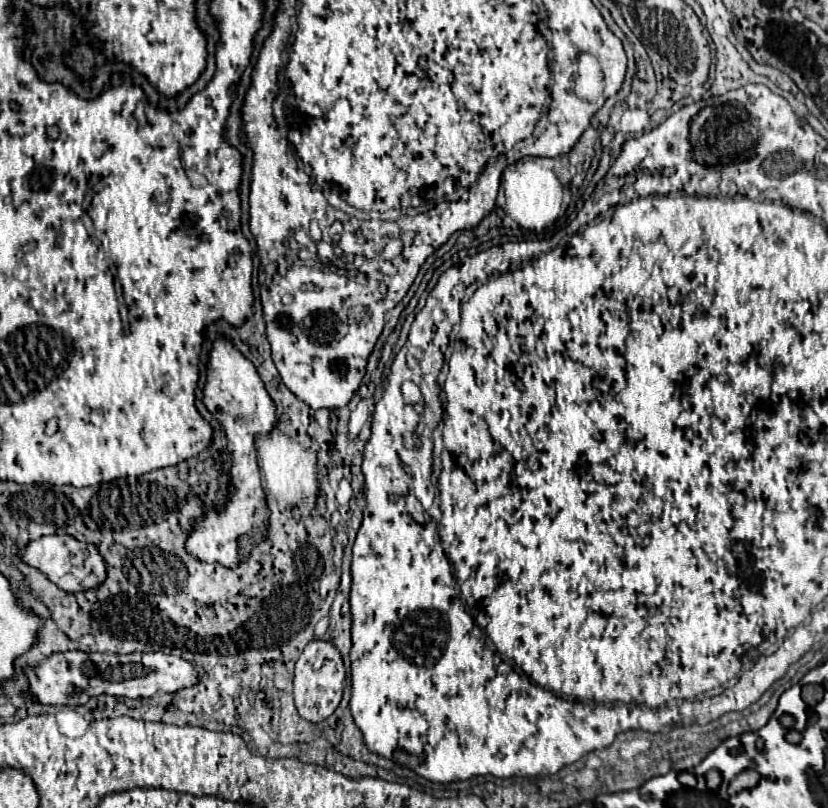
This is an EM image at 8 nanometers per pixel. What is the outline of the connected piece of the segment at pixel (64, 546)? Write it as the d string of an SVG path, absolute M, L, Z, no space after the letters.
M48 535L40 537L38 541L28 543L28 547L22 553L22 559L40 569L52 583L56 583L60 589L68 593L78 593L86 591L92 587L98 587L106 579L106 561L100 555L98 547L94 543L78 541L72 535Z

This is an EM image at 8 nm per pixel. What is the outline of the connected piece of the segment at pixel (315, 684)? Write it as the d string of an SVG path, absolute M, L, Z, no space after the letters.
M320 639L310 641L302 651L294 671L294 701L300 717L310 723L320 723L328 719L334 713L334 709L340 705L344 675L346 675L344 663L336 647L330 641L320 641Z

